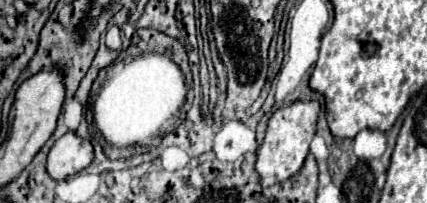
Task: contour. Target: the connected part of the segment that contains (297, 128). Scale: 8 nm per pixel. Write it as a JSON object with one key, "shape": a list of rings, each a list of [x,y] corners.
{"shape":[[[312,100],[312,102],[292,102],[290,106],[284,106],[272,114],[264,142],[258,148],[258,160],[256,160],[256,172],[260,174],[262,186],[274,186],[278,182],[284,182],[302,168],[308,156],[308,146],[316,134],[318,112],[320,104]]]}

